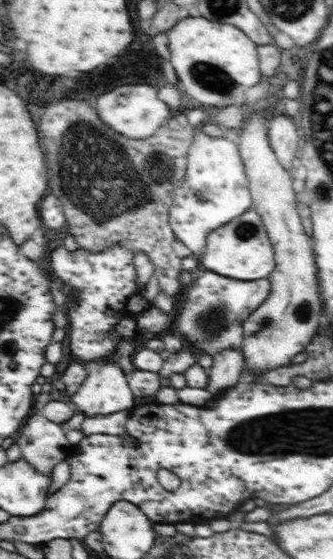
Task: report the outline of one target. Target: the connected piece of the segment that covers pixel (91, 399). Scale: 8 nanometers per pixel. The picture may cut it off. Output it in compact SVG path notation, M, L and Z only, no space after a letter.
M91 362L87 364L87 370L86 380L71 395L71 402L77 412L89 418L111 415L135 407L135 395L118 362Z

